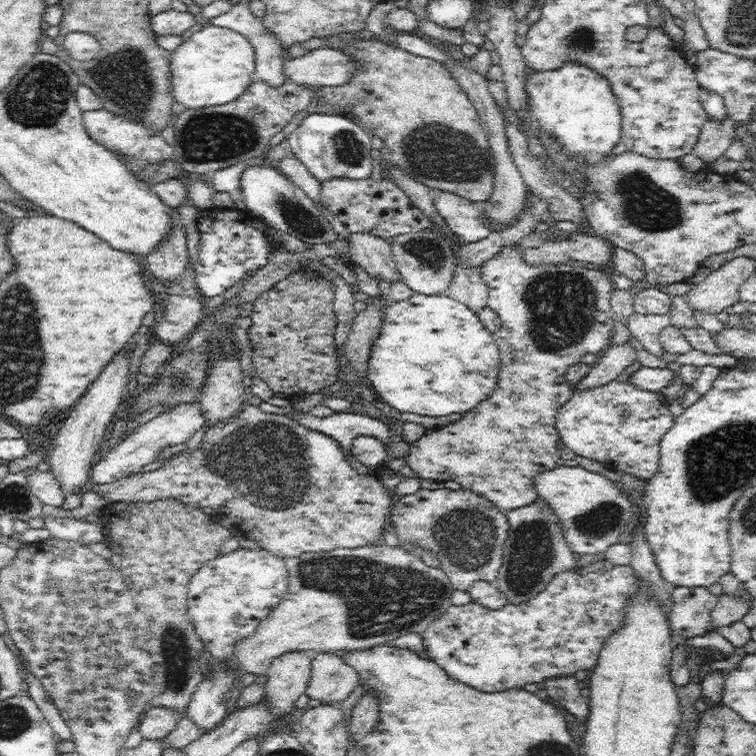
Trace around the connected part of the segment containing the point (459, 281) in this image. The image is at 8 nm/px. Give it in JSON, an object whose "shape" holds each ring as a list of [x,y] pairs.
{"shape":[[[461,240],[456,243],[457,266],[453,272],[452,282],[446,288],[444,294],[452,299],[466,304],[472,311],[477,312],[487,305],[489,295],[488,285],[482,279],[480,265],[475,267],[464,267],[460,265],[459,246],[464,244]]]}

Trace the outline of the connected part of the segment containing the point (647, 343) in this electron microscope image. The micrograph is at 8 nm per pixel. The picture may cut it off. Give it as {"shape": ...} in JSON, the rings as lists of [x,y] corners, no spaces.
{"shape":[[[632,313],[627,320],[627,329],[631,338],[636,338],[643,348],[658,358],[663,353],[660,344],[660,332],[670,325],[670,314]]]}

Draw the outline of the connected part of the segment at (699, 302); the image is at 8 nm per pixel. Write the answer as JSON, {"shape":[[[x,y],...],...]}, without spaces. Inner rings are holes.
{"shape":[[[735,257],[712,271],[704,281],[692,286],[684,295],[692,310],[717,316],[728,306],[740,300],[741,284],[755,271],[754,261]]]}

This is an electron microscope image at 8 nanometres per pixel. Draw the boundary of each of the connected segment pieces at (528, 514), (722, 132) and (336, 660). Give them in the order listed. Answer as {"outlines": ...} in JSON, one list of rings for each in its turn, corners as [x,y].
{"outlines":[[[[541,498],[528,506],[508,511],[508,525],[503,561],[494,584],[508,603],[520,604],[544,591],[557,575],[574,568],[576,561],[564,537],[564,527]]],[[[728,115],[722,122],[706,120],[692,153],[708,165],[714,163],[723,156],[724,152],[728,150],[728,146],[736,140],[734,121]]],[[[342,653],[312,654],[311,677],[306,690],[310,699],[338,705],[360,684],[358,671],[346,663]]]]}

